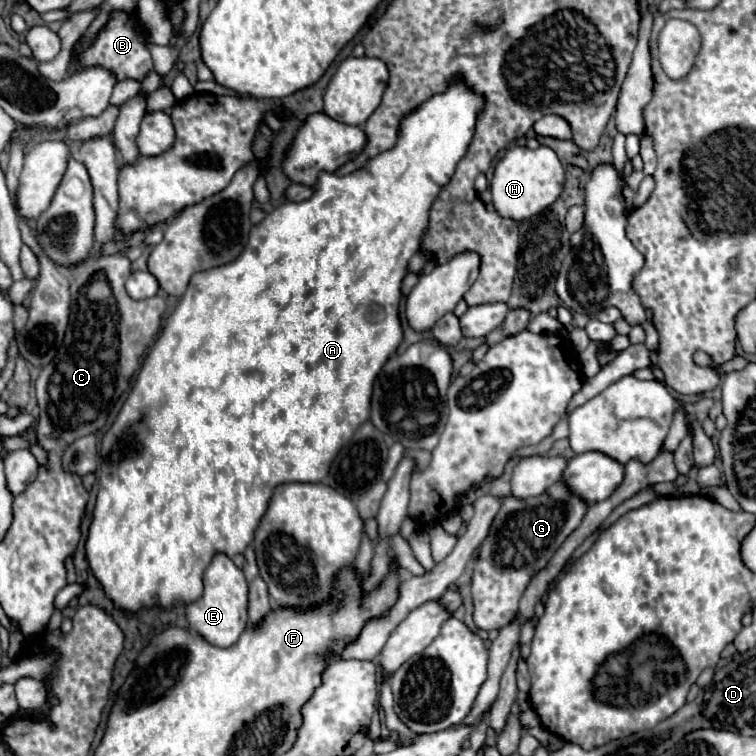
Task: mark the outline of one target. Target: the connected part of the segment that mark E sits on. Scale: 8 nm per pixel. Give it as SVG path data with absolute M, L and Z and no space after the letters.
M217 554L209 568L205 570L203 584L205 584L203 596L197 602L185 606L189 626L213 646L223 648L233 646L247 628L247 602L249 602L247 580L243 572L227 556Z

